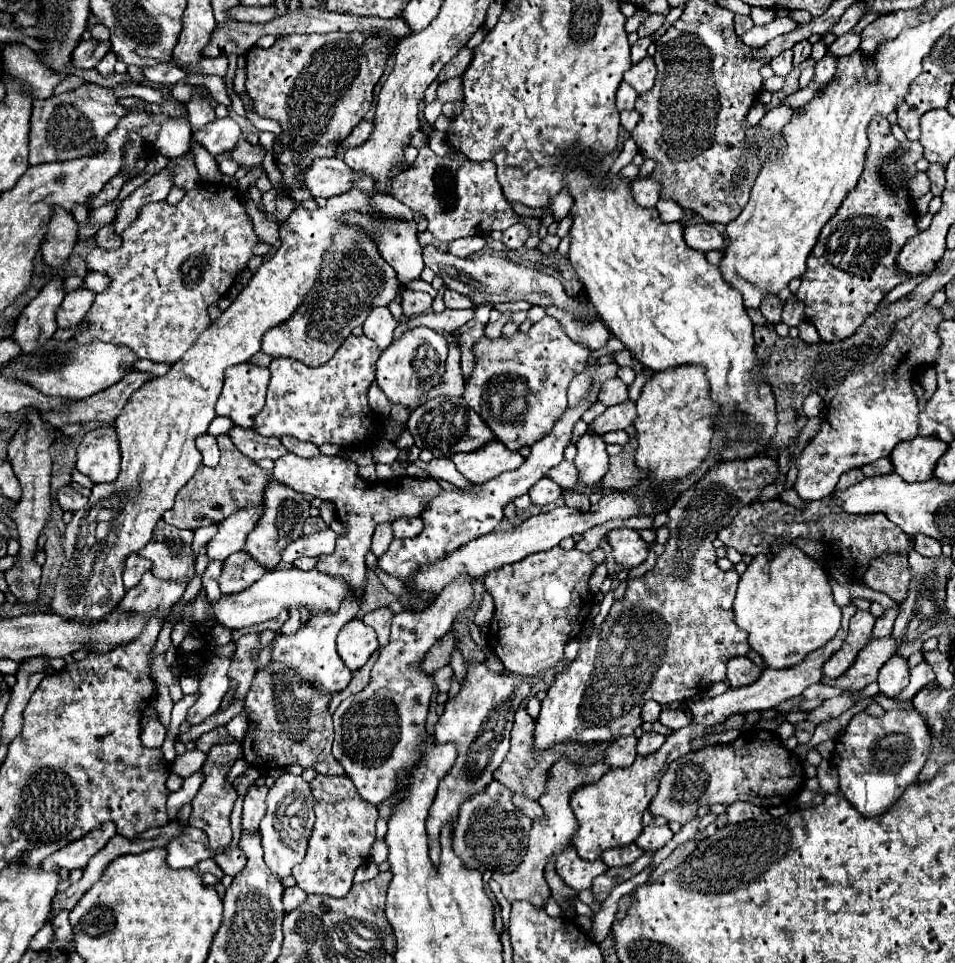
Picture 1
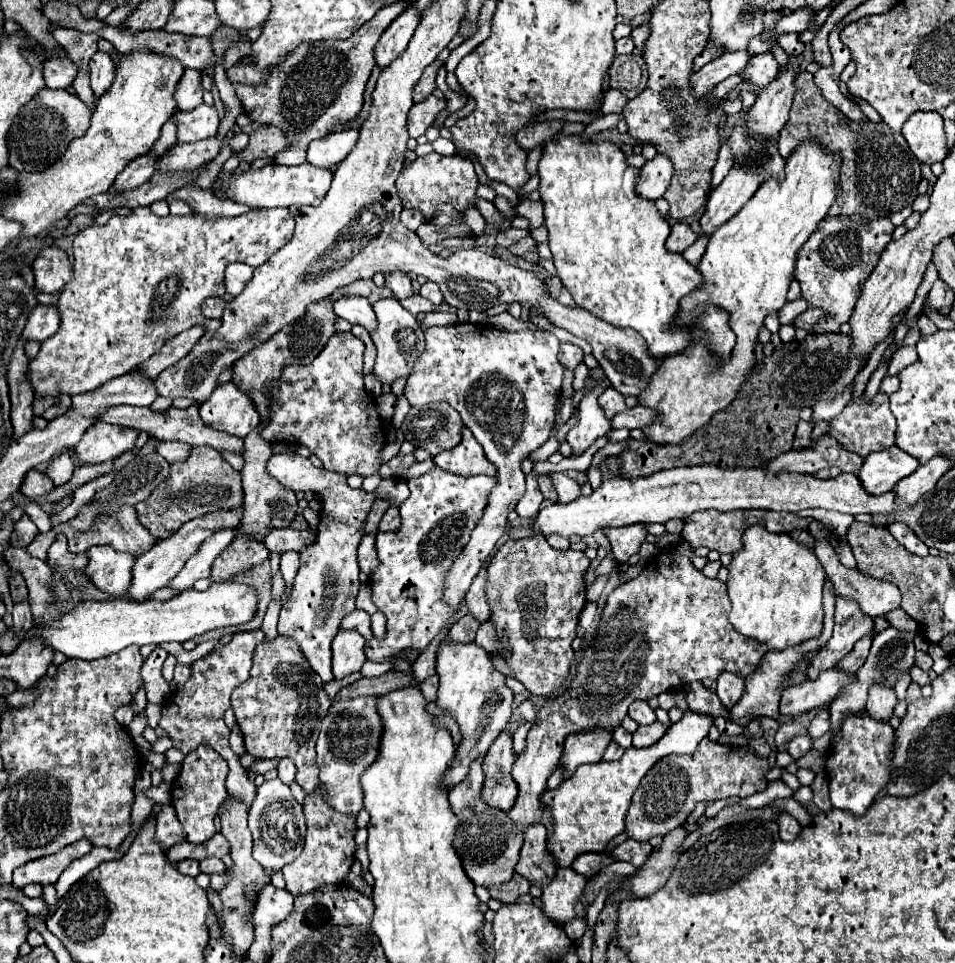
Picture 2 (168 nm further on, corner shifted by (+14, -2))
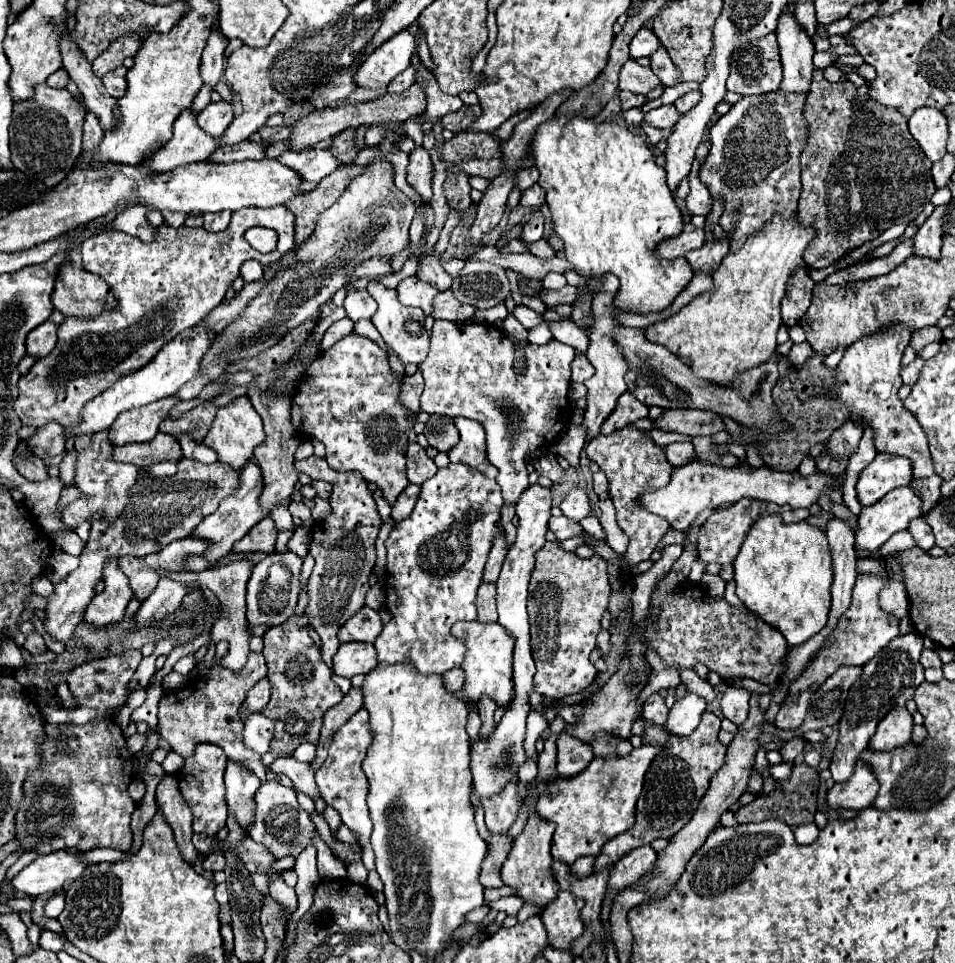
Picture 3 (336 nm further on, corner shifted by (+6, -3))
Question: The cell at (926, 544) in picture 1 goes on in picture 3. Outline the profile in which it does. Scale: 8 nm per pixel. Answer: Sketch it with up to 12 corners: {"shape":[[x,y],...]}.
{"shape":[[923,516],[909,524],[919,548],[935,546],[933,532]]}

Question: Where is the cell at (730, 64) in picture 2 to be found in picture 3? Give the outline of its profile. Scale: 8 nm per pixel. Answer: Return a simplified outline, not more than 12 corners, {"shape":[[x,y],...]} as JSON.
{"shape":[[687,92],[675,100],[681,114],[689,112],[699,100],[701,92]]}

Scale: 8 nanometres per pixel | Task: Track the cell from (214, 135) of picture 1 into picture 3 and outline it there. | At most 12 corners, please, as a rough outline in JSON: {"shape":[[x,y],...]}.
{"shape":[[225,100],[207,104],[197,122],[205,132],[221,136],[235,118]]}

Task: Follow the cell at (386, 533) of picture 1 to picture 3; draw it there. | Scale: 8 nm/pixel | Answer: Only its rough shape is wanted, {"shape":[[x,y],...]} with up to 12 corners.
{"shape":[[349,334],[307,368],[291,420],[393,504],[409,484],[405,376]]}

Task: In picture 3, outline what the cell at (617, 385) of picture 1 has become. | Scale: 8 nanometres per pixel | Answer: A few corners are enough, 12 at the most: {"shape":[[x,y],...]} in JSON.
{"shape":[[631,392],[619,396],[601,434],[649,416],[649,406]]}

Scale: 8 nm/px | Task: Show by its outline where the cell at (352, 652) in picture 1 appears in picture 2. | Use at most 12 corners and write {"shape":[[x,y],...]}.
{"shape":[[339,629],[333,649],[333,675],[359,671],[365,663],[365,639]]}

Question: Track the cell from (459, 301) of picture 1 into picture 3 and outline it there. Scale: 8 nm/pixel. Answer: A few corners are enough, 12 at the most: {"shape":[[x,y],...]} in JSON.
{"shape":[[431,248],[415,274],[435,284],[441,292],[453,278],[439,264],[439,254]]}

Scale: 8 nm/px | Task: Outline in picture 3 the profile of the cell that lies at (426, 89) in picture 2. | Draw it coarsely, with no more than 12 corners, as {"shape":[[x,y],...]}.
{"shape":[[423,88],[315,110],[293,124],[291,150],[363,124],[403,124],[427,106]]}

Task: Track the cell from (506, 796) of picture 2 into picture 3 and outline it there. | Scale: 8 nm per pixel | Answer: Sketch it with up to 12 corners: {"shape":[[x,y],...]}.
{"shape":[[517,778],[489,800],[485,824],[507,834],[517,820]]}

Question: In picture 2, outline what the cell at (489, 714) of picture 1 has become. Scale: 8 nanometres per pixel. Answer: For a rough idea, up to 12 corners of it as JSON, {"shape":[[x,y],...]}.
{"shape":[[475,643],[437,651],[437,707],[459,723],[443,787],[511,717],[513,691]]}

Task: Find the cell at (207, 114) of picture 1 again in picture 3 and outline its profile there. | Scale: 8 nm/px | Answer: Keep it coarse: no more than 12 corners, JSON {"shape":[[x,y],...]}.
{"shape":[[213,30],[203,52],[203,82],[221,80],[227,40]]}

